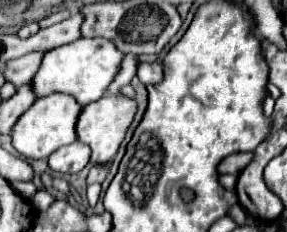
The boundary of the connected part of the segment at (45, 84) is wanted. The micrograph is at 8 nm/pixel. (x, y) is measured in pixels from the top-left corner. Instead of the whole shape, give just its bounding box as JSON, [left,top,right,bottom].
[30,38,122,104]

